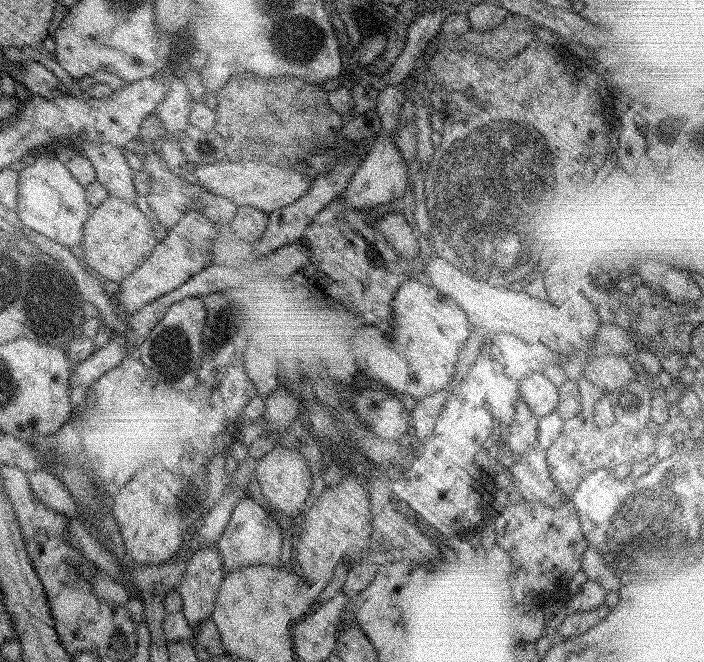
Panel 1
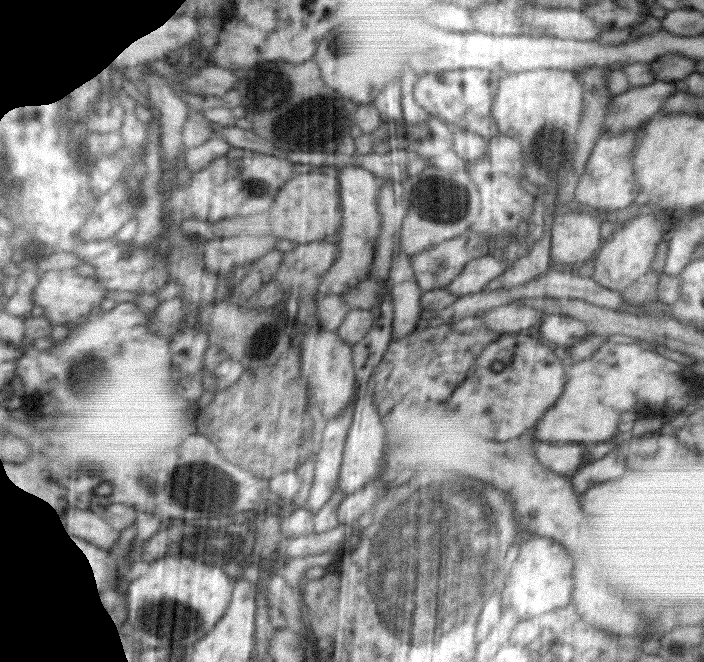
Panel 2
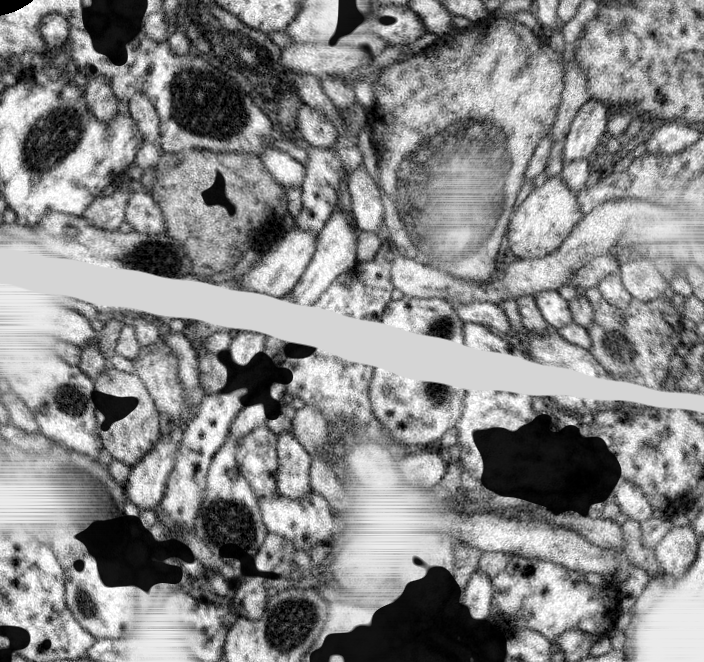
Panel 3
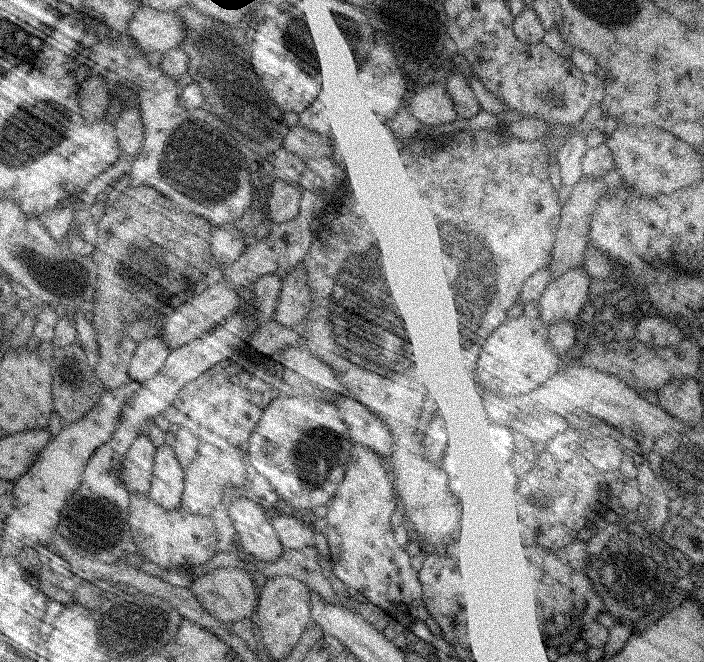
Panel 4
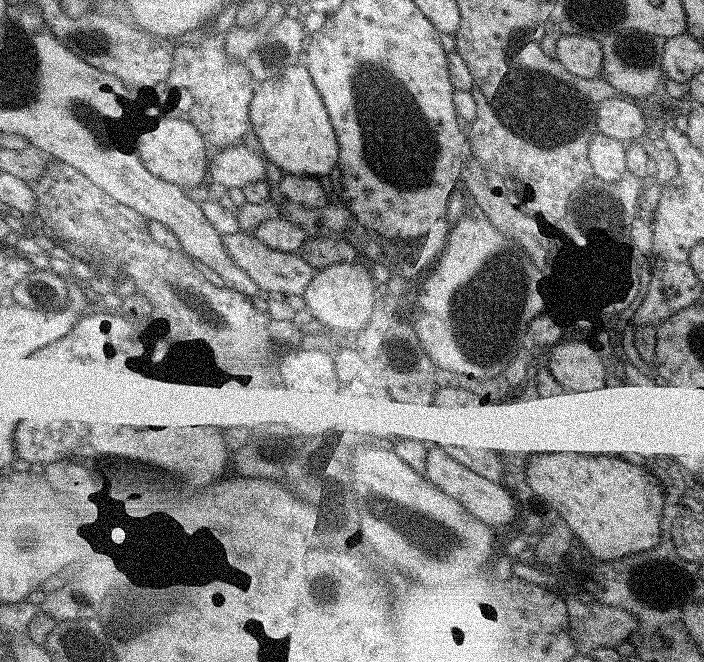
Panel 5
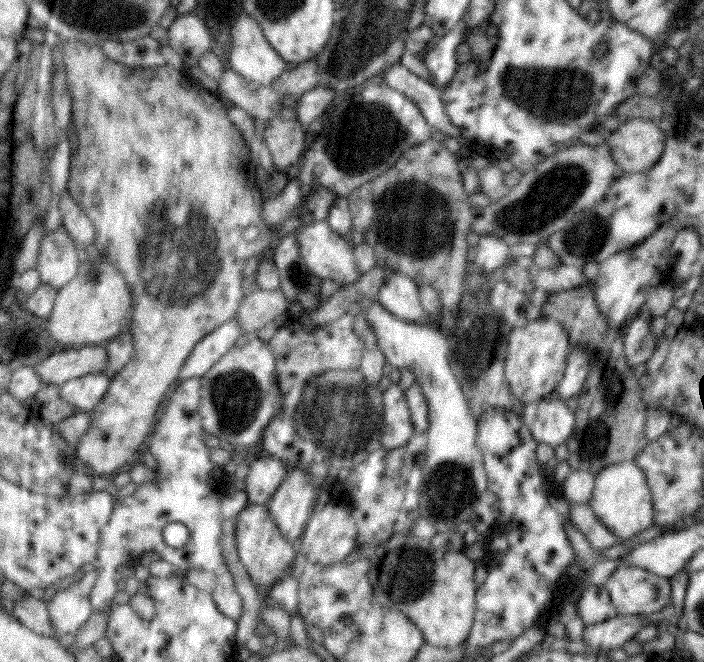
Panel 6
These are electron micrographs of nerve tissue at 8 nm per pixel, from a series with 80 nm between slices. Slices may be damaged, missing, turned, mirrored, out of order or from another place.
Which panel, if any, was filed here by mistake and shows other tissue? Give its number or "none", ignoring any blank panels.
5

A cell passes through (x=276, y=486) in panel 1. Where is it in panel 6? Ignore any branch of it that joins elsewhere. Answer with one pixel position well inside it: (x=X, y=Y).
(x=330, y=538)

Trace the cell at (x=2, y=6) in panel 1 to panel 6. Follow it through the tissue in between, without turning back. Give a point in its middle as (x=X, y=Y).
(x=638, y=145)

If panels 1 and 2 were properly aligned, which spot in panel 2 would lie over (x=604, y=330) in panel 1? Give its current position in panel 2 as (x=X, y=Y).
(x=584, y=599)

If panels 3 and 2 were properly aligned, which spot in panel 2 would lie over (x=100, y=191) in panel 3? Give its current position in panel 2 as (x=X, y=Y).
(x=166, y=372)

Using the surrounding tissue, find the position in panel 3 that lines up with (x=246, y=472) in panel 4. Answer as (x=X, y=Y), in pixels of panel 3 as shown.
(x=370, y=423)

